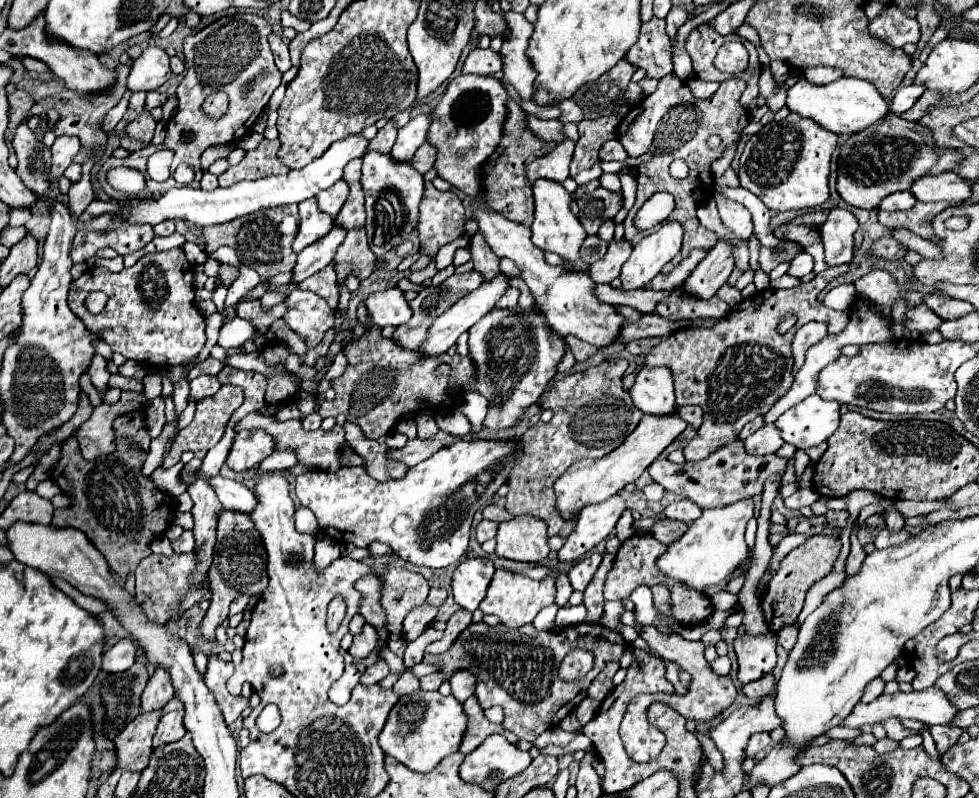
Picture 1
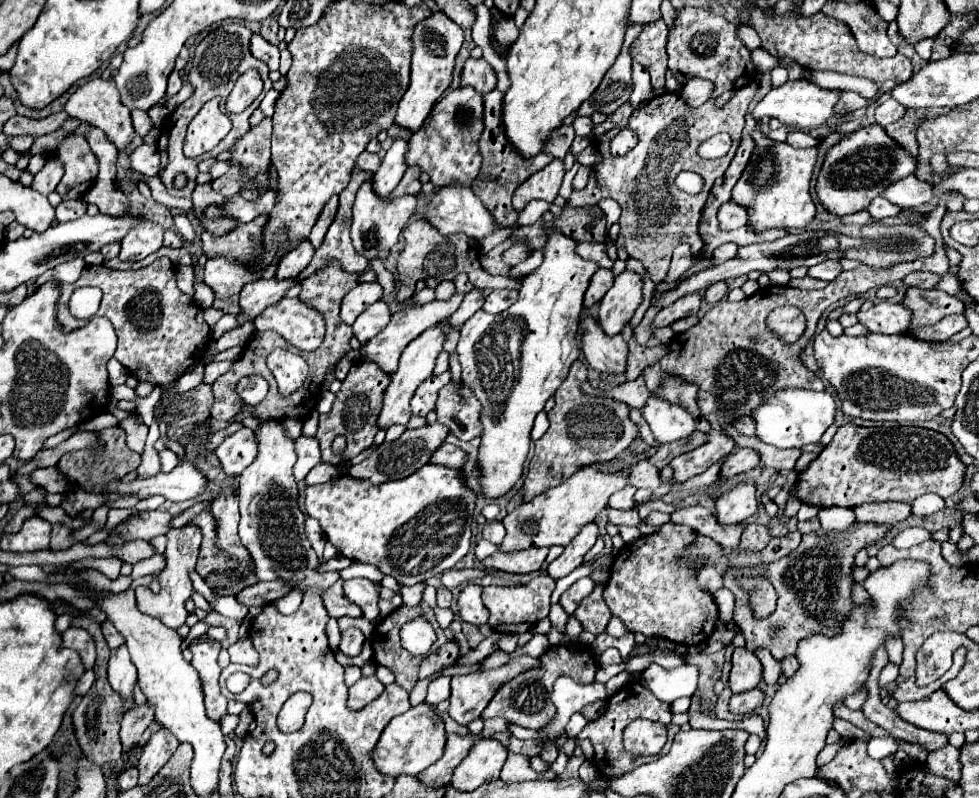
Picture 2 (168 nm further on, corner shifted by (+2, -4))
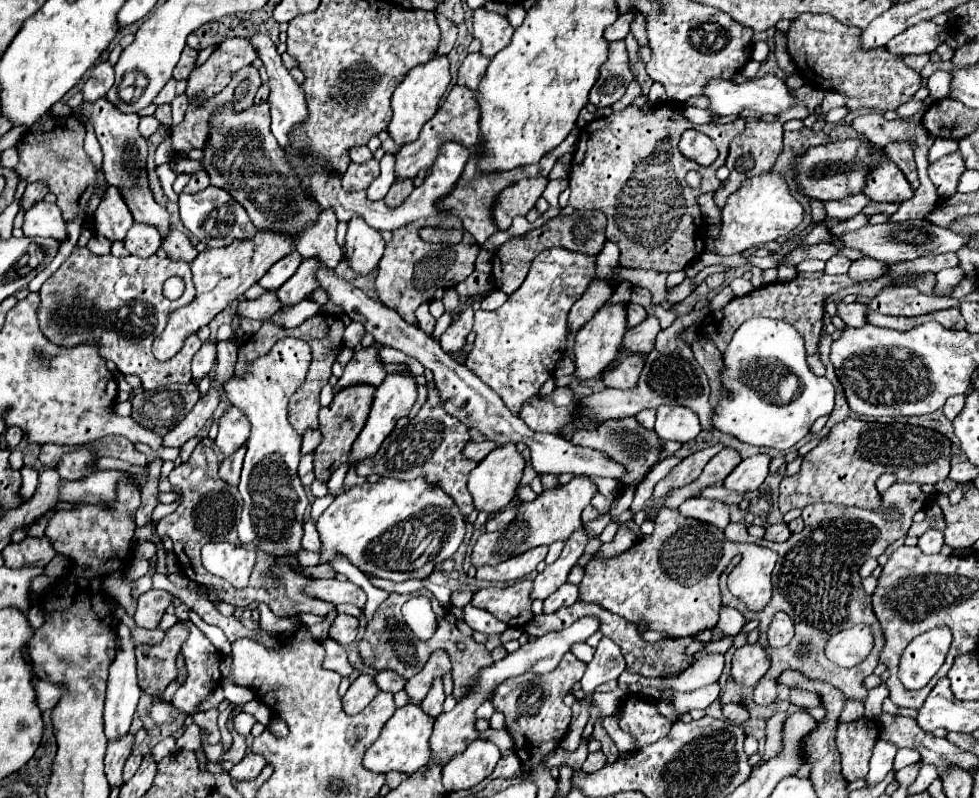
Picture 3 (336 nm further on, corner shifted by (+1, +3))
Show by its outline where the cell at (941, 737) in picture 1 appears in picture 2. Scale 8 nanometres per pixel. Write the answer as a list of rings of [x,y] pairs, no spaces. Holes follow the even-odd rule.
[[[947,744],[947,748],[941,748],[941,752],[931,752],[927,758],[927,764],[935,776],[947,778],[951,782],[959,782],[961,778],[961,762],[959,762],[959,750]]]

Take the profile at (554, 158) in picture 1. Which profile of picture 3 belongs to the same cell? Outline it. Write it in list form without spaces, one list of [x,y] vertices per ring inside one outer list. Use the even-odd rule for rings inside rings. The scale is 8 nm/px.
[[[548,177],[536,179],[522,179],[510,189],[504,189],[498,195],[498,203],[494,203],[494,219],[500,229],[508,229],[516,215],[526,215],[536,201],[542,197],[548,185]]]

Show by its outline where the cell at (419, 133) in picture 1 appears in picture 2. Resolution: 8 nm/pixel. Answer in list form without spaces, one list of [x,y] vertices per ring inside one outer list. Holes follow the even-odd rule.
[[[395,140],[393,146],[387,150],[379,170],[373,176],[373,192],[377,192],[377,196],[387,198],[399,184],[403,172],[407,170],[405,152],[407,152],[405,140]]]

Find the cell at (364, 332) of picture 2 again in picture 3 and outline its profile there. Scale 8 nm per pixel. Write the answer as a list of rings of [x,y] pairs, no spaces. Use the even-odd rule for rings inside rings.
[[[352,321],[344,331],[344,345],[346,347],[356,347],[362,341],[364,333],[366,333],[364,325],[358,325],[358,321]]]

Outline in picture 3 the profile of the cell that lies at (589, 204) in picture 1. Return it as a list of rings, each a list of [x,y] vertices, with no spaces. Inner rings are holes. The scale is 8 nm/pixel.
[[[582,211],[582,213],[574,213],[574,215],[556,215],[552,219],[548,219],[544,225],[520,235],[520,237],[512,237],[510,241],[506,241],[492,259],[492,277],[498,289],[506,291],[510,295],[522,285],[522,281],[526,279],[526,273],[530,269],[532,259],[550,247],[564,247],[564,249],[572,249],[572,251],[582,251],[588,255],[598,255],[604,241],[606,241],[606,215],[604,213],[596,213],[596,211]]]

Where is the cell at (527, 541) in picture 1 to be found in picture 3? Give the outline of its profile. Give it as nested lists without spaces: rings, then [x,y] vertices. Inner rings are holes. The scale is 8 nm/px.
[[[538,547],[530,549],[518,557],[512,557],[510,561],[504,561],[502,565],[482,565],[476,571],[478,579],[490,579],[490,581],[510,581],[510,579],[520,579],[536,569],[540,561],[544,561],[548,553],[548,547]]]

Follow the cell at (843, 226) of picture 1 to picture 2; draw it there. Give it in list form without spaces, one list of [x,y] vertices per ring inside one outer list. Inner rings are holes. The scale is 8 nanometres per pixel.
[[[825,260],[825,262],[809,268],[809,276],[819,278],[819,280],[827,280],[827,282],[835,280],[841,272],[843,272],[843,268],[841,268],[841,264],[835,262],[835,260]]]

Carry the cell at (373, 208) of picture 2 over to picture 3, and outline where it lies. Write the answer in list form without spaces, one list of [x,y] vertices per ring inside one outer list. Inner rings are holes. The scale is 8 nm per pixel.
[[[352,217],[346,233],[346,251],[350,265],[358,275],[366,275],[378,265],[384,247],[386,241],[382,239],[382,231],[366,225],[362,217]]]

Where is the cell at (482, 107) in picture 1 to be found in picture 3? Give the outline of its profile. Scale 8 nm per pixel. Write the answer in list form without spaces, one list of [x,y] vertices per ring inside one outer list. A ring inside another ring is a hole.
[[[454,85],[436,115],[422,127],[420,137],[412,143],[402,145],[402,149],[396,153],[396,179],[416,177],[416,173],[422,169],[430,171],[430,165],[434,165],[434,157],[438,157],[438,145],[442,145],[442,141],[458,141],[460,145],[466,145],[466,149],[472,149],[478,143],[478,121],[480,109],[474,91],[466,89],[466,85]]]

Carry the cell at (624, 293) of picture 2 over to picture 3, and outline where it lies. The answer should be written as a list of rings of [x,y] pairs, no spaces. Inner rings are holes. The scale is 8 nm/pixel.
[[[606,303],[594,313],[594,317],[578,331],[574,341],[574,363],[576,363],[576,377],[590,379],[604,371],[604,367],[616,357],[622,337],[626,333],[626,319],[628,319],[628,303]]]

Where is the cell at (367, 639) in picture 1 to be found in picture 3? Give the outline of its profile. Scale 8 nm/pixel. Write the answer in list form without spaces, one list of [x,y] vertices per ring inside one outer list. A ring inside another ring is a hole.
[[[338,615],[338,617],[332,621],[330,637],[336,639],[338,643],[342,643],[342,645],[354,643],[356,633],[358,633],[358,619],[356,619],[356,617],[350,617],[350,615]]]

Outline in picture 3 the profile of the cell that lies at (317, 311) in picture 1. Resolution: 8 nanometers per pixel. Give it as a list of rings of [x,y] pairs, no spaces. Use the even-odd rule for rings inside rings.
[[[266,293],[254,301],[242,301],[238,303],[236,311],[242,315],[242,317],[248,317],[248,319],[258,319],[258,321],[266,321],[266,319],[272,319],[272,315],[282,307],[282,303],[278,301],[278,297],[274,293]]]

